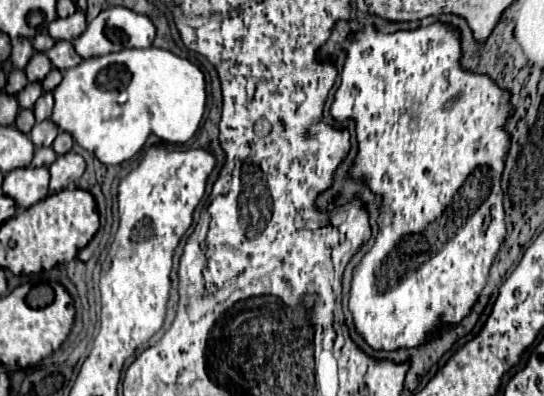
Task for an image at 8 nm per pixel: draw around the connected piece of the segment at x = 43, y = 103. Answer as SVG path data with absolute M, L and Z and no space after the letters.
M44 92L36 104L34 104L34 116L36 116L36 122L42 122L46 118L50 118L52 114L52 108L54 108L54 98L50 92Z

